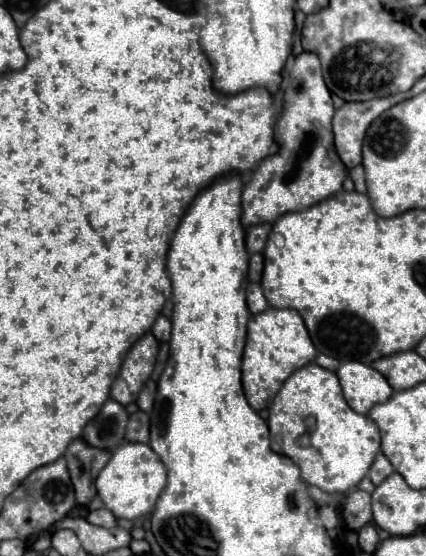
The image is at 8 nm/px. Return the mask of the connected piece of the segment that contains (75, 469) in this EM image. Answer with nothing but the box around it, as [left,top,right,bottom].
[64,437,110,505]

